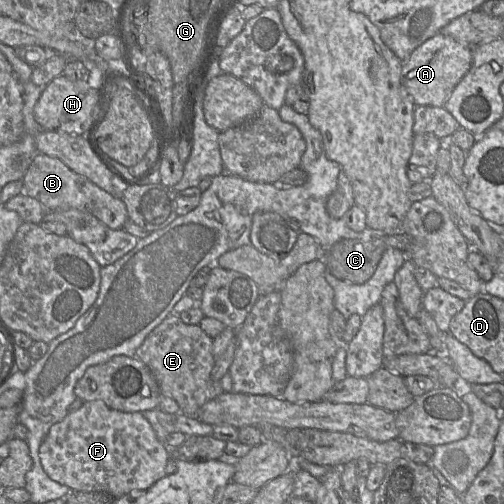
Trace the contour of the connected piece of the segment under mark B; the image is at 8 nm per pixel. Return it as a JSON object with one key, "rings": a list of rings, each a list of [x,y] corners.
{"rings":[[[36,153],[22,181],[23,192],[38,200],[47,211],[75,208],[92,214],[113,230],[123,229],[124,223],[129,219],[126,205],[120,196],[101,189],[58,158]]]}

